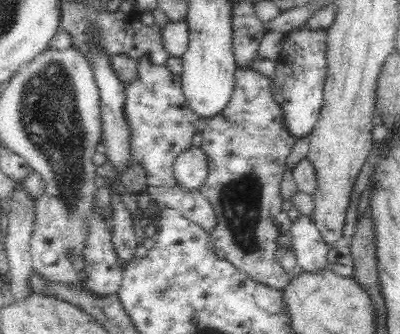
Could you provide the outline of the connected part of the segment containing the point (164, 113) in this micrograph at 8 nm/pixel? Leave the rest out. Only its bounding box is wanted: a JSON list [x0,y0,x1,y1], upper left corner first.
[123,56,198,188]

